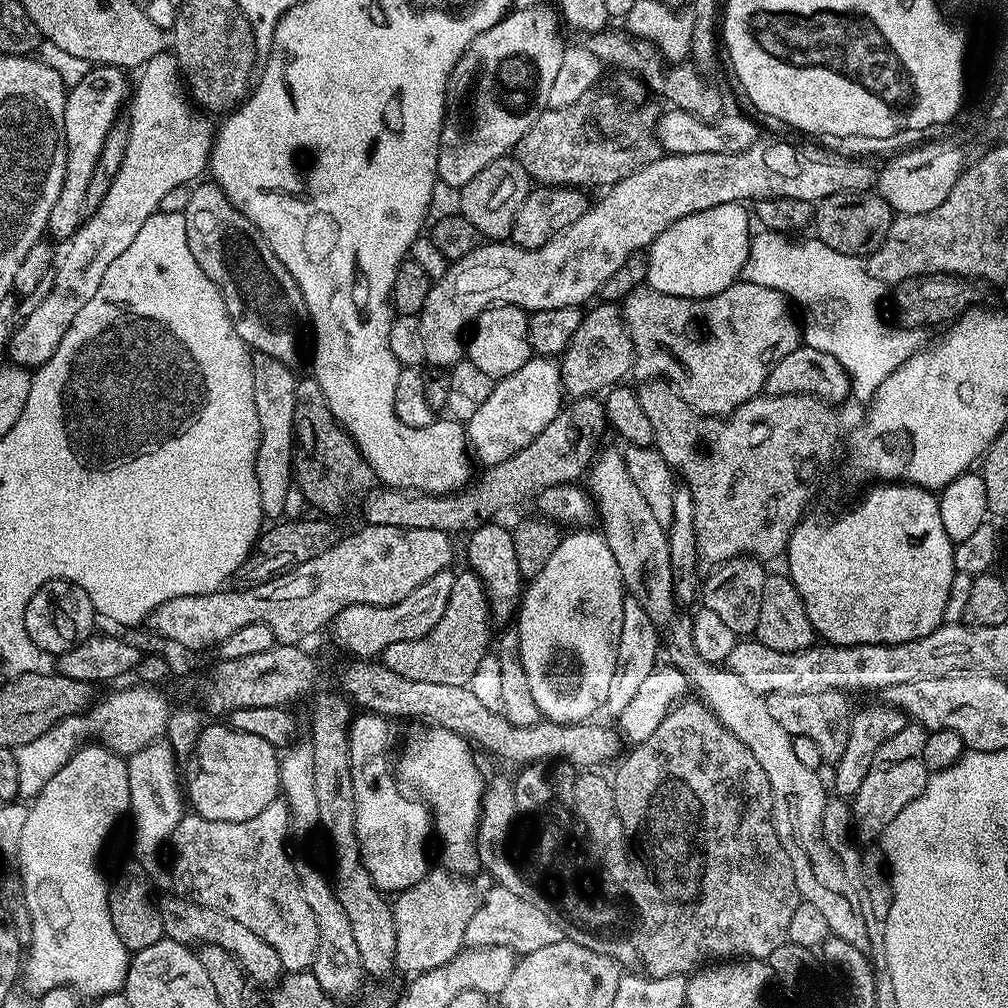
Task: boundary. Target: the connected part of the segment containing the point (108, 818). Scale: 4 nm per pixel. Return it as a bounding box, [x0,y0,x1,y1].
[18,742,132,997]

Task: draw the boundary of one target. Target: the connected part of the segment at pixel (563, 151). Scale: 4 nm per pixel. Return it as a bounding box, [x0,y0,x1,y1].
[514,90,658,186]

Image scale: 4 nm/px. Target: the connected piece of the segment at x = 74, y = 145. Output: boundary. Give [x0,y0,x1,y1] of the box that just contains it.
[47,64,130,241]

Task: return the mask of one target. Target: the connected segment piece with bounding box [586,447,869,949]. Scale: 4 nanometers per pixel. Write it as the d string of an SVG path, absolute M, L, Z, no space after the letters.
M606 448L593 459L586 472L586 481L588 480L589 485L587 484L587 487L590 489L590 499L598 520L600 516L599 531L614 554L614 562L618 562L618 570L622 574L622 582L627 595L635 596L638 602L642 602L646 614L650 614L650 618L658 626L664 626L664 623L668 623L668 638L666 634L667 663L671 667L679 669L683 676L688 677L689 685L695 692L697 690L701 698L704 699L701 700L703 707L716 716L722 722L722 726L729 728L746 745L750 750L750 754L754 754L754 758L758 760L758 766L762 766L762 770L766 770L766 778L770 782L770 790L772 791L776 831L782 834L782 843L792 863L794 874L797 876L796 887L800 889L801 897L807 903L818 906L818 911L826 917L826 926L831 935L846 938L846 942L850 942L850 946L867 949L869 947L868 920L864 917L866 908L862 903L861 893L850 890L850 885L846 882L846 874L842 874L842 866L836 861L836 856L824 841L824 835L822 834L822 810L826 810L828 803L826 795L824 796L824 784L820 781L819 775L821 773L810 766L802 766L801 760L794 755L793 736L786 734L786 730L782 730L782 726L778 726L777 720L770 714L768 701L765 697L760 696L754 690L750 690L746 686L746 682L742 682L742 678L738 678L733 672L729 672L725 667L709 664L707 660L703 660L696 653L696 647L693 646L691 619L685 618L683 620L682 617L676 616L676 599L678 599L678 596L676 583L672 580L666 525L658 522L658 518L654 518L646 498L642 498L638 486L634 486L633 480L630 479L630 470L626 470L623 451L617 450L615 452L612 448Z

